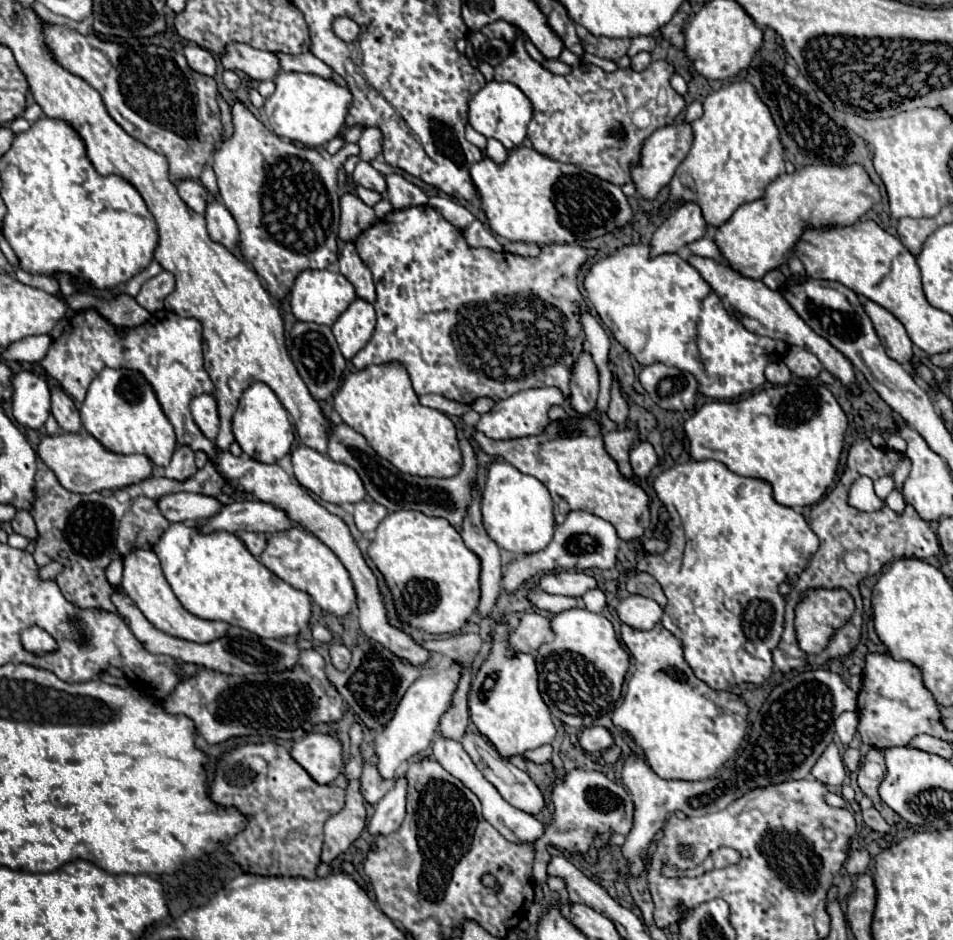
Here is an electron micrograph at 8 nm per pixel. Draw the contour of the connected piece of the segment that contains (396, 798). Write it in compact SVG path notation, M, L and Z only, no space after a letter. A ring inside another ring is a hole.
M397 777L393 789L375 805L375 815L369 821L371 835L389 835L405 819L405 797L407 797L407 779Z

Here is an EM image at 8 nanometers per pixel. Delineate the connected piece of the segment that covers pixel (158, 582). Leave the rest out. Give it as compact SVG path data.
M133 549L129 555L123 557L123 579L121 579L123 589L127 591L127 595L137 603L137 607L141 609L141 613L161 631L179 637L179 639L187 639L187 641L195 641L195 643L209 643L213 639L219 639L227 633L227 623L225 621L207 621L201 619L193 613L189 613L179 599L175 597L175 593L171 591L167 579L163 577L159 559L155 555L155 551L151 549Z

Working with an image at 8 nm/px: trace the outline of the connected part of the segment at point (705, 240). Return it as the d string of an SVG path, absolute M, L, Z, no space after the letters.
M701 237L693 243L687 245L687 249L693 253L693 255L699 255L699 257L709 257L709 259L721 259L721 253L717 249L717 245L713 243L711 237Z

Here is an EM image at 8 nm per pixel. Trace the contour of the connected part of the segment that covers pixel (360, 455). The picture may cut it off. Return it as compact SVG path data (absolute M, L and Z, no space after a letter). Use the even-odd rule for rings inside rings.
M329 421L327 435L329 435L327 455L333 461L339 461L339 463L353 467L359 473L359 477L363 479L367 493L377 503L385 505L389 511L415 509L415 511L423 511L425 515L431 515L431 517L445 517L457 531L461 531L461 521L463 521L467 507L469 507L469 501L471 501L469 487L477 479L477 461L475 461L475 453L471 449L469 441L461 441L463 469L455 477L449 477L449 479L431 479L431 477L415 477L415 475L401 473L399 469L395 469L395 465L391 465L381 455L377 455L369 447L369 443L365 441L363 435L359 435L355 429L351 429L345 423L331 423Z

